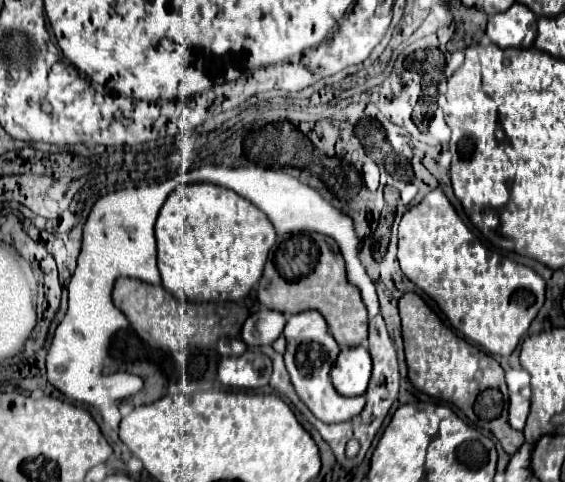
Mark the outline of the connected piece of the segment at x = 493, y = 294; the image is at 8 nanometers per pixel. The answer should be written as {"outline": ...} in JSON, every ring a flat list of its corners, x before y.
{"outline":[[441,188,431,190,417,206,407,210,399,224,399,264,403,274,437,302,451,326,491,354,509,356,545,302,543,278,525,264,517,264,493,250,465,226]]}

